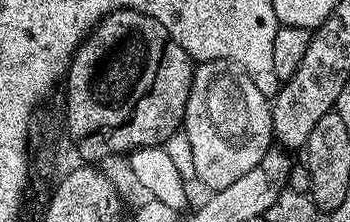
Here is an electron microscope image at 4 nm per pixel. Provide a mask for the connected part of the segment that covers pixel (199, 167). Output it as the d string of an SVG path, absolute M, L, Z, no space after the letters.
M202 62L193 71L193 87L187 100L183 135L189 141L189 154L193 157L193 170L197 178L210 191L216 192L235 184L239 176L247 176L251 168L263 160L266 151L271 148L274 141L273 116L270 103L257 90L244 90L237 82L225 78L230 67L220 62Z

